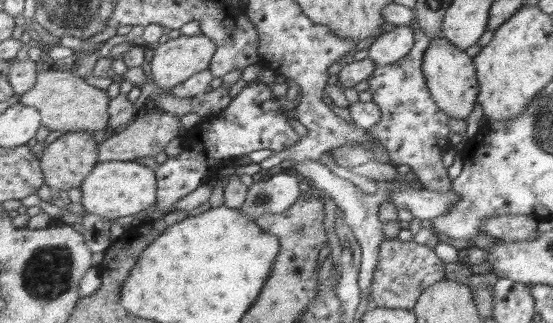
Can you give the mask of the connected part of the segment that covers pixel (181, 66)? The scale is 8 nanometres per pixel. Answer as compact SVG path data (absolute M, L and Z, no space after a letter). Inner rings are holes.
M180 35L150 49L152 80L164 91L190 79L195 73L208 70L217 52L217 43L207 35Z

